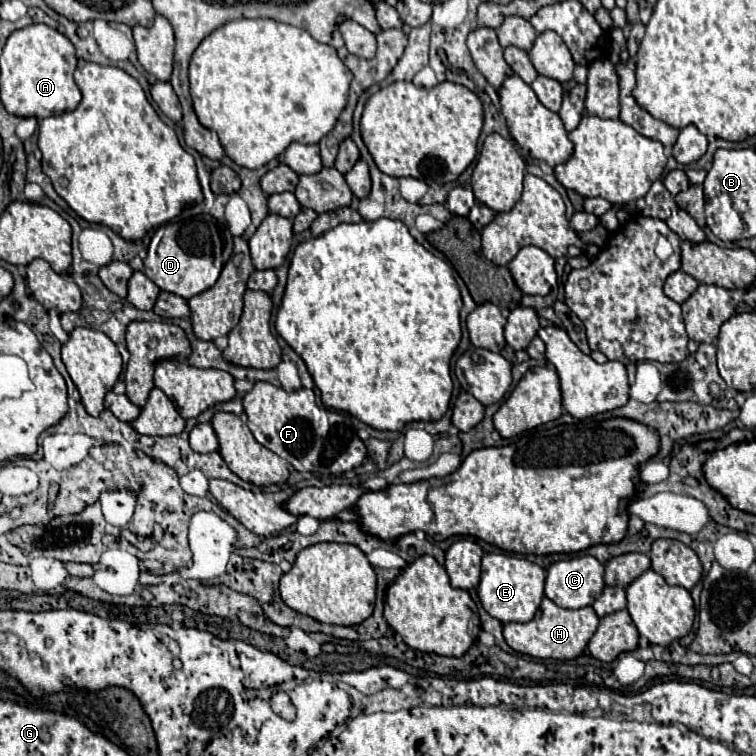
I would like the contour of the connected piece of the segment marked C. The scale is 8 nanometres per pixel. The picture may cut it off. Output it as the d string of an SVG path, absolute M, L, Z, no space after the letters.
M594 556L554 562L546 576L546 596L560 608L584 608L602 594L604 566Z

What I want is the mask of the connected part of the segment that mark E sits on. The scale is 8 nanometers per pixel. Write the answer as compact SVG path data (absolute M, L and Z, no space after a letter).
M484 554L478 598L484 610L502 624L528 622L534 618L544 598L544 570L538 564L514 554Z

